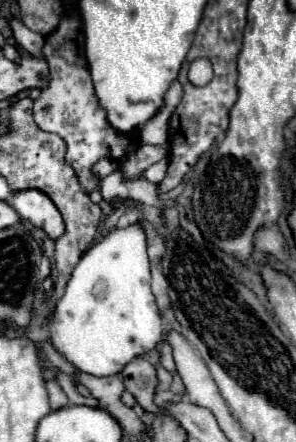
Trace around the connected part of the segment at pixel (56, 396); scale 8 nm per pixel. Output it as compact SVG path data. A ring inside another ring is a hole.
M49 379L49 381L47 381L47 391L49 391L49 401L51 401L51 409L53 409L53 411L69 405L67 395L63 393L63 389L59 387L59 383L57 383L55 379Z

